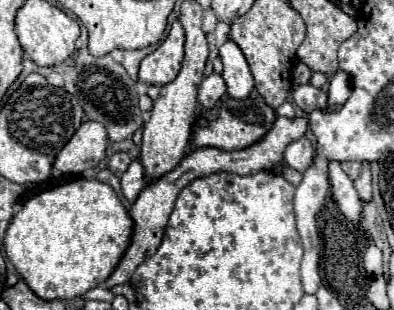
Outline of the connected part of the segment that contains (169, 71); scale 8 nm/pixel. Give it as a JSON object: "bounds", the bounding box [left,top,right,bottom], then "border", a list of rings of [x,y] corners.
{"bounds":[140,20,184,86],"border":[[[176,20],[166,36],[166,40],[148,54],[140,64],[140,80],[146,84],[164,86],[176,78],[184,58],[184,30]]]}

